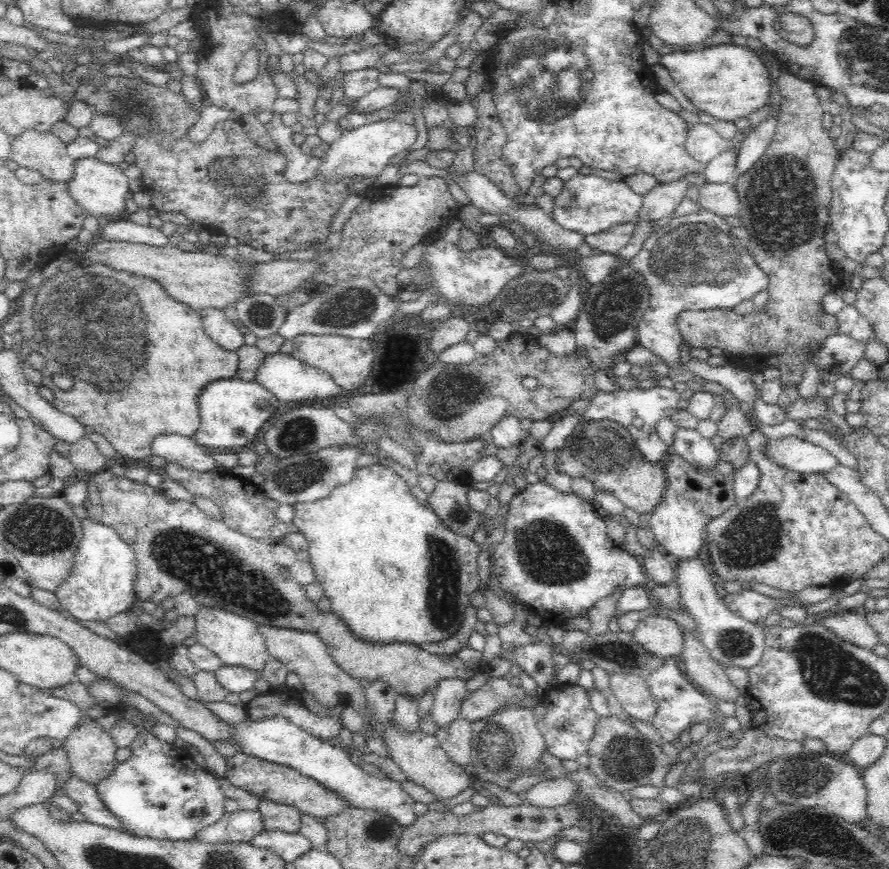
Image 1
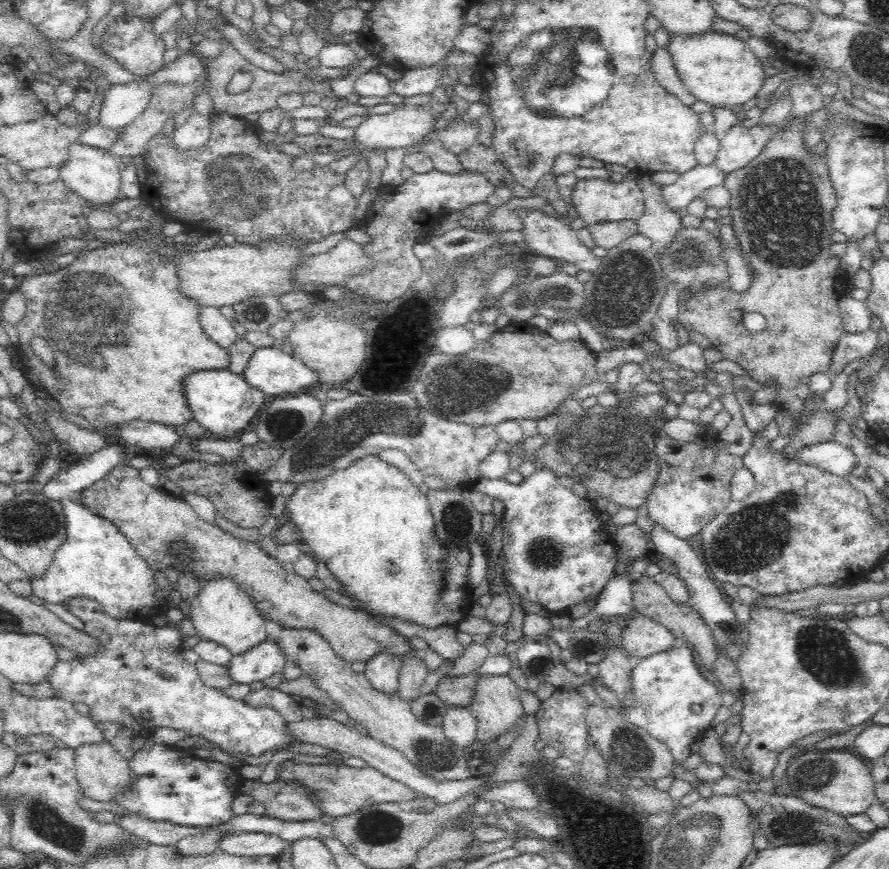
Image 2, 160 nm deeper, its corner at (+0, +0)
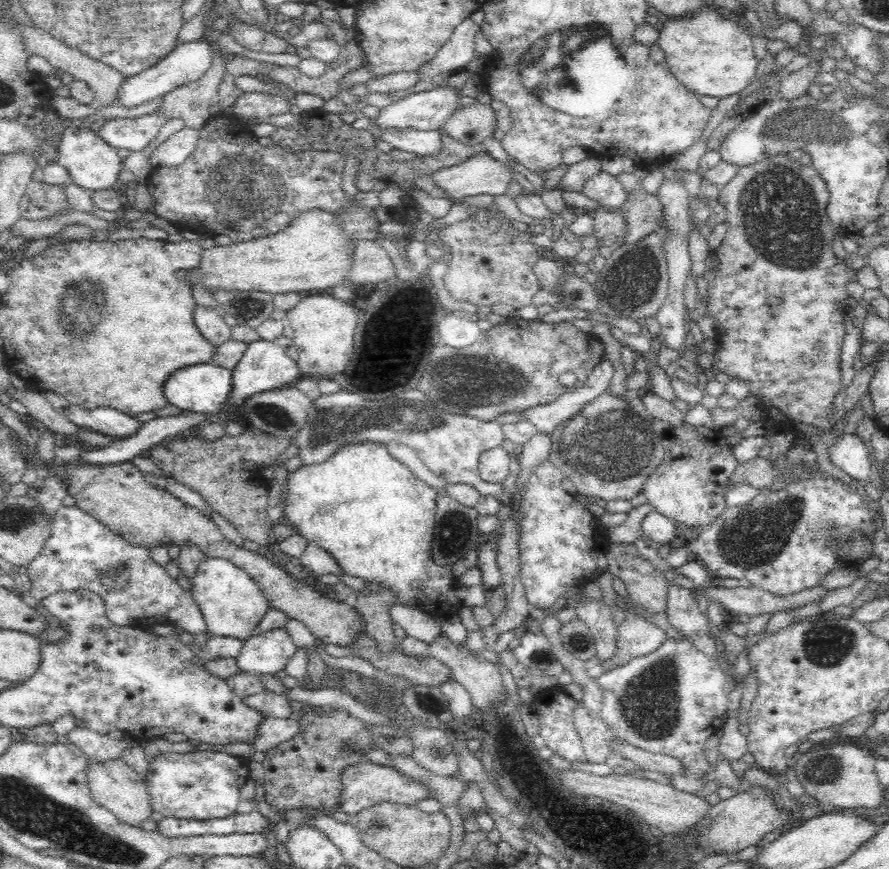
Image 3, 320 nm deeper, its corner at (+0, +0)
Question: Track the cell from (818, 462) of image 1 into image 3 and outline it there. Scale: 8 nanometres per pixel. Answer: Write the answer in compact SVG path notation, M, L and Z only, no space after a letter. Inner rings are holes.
M845 433L836 439L829 451L832 462L851 478L861 482L870 481L872 450L866 445L866 440L856 433Z

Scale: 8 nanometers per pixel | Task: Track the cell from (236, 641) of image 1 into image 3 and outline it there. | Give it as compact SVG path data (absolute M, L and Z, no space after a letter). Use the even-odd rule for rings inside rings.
M204 556L191 584L192 597L204 615L210 635L245 640L255 634L255 627L270 610L268 600L252 577L226 558Z

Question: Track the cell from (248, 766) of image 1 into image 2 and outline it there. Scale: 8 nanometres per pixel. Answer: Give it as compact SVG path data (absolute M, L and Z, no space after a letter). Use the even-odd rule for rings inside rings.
M288 761L277 768L277 774L283 780L297 780L303 784L313 794L324 814L335 817L352 814L365 806L380 804L380 802L393 802L409 806L417 796L416 792L403 782L392 780L371 766L358 768L344 765L290 763Z

